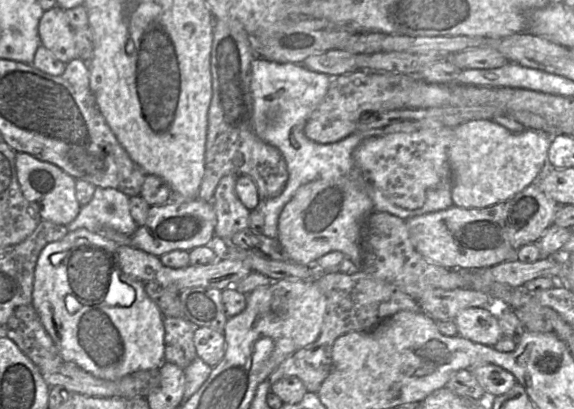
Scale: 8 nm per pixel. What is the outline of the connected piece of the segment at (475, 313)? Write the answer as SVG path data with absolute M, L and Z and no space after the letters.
M471 307L454 319L458 335L472 342L493 347L502 337L496 310Z

